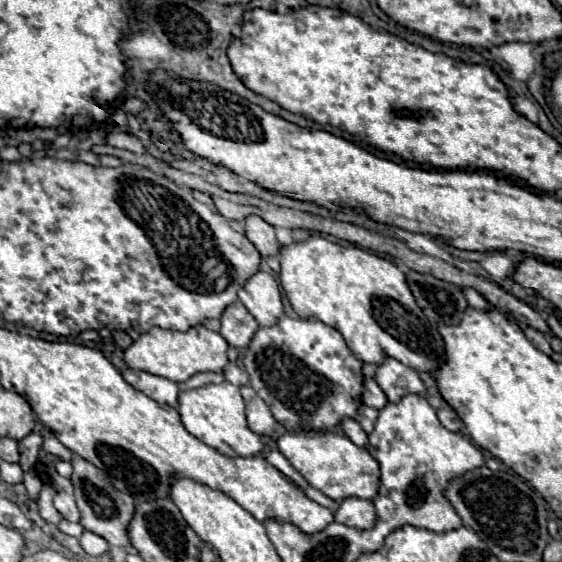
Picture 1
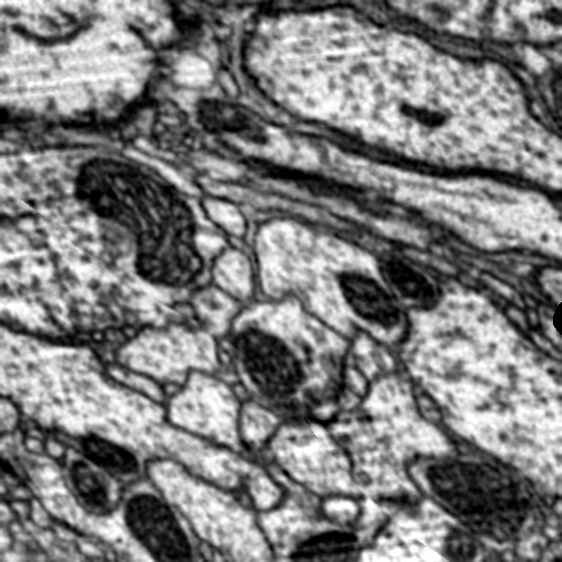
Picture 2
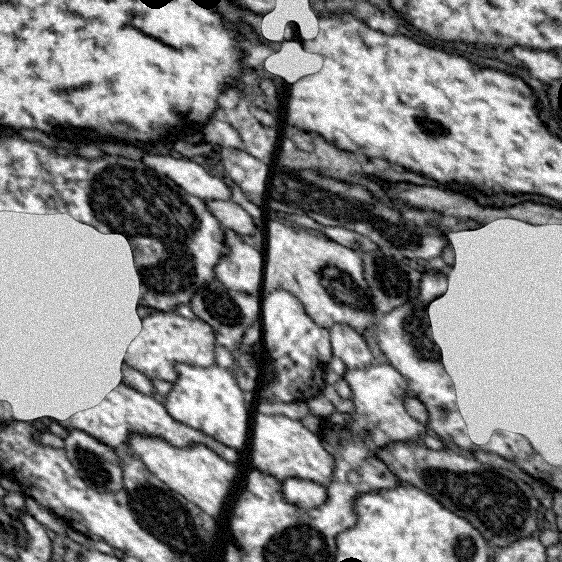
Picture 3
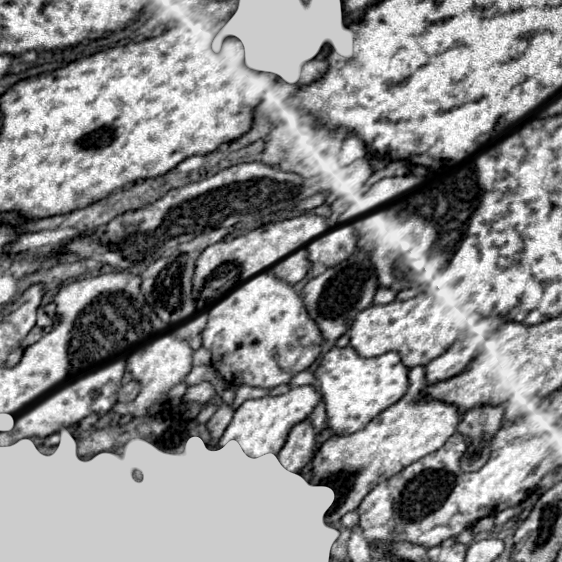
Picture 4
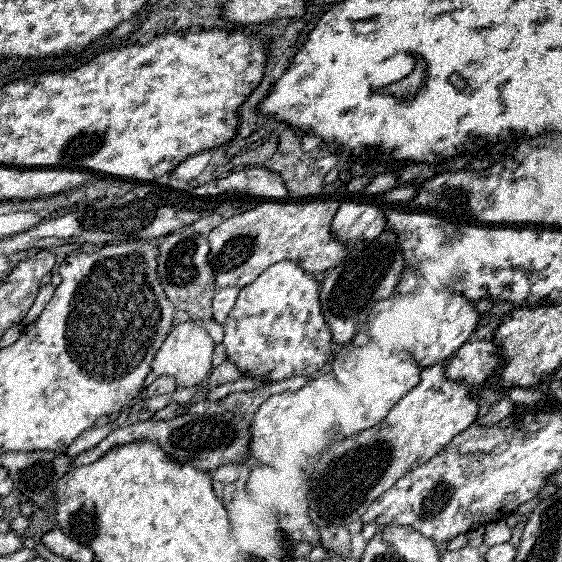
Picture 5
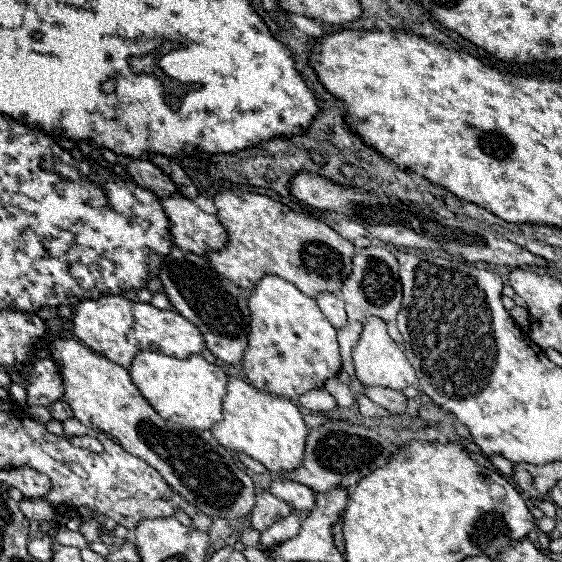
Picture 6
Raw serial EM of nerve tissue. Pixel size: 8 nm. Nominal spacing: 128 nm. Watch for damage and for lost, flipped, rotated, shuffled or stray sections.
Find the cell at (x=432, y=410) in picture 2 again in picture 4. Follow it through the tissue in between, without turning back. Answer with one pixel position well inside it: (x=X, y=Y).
(x=126, y=393)

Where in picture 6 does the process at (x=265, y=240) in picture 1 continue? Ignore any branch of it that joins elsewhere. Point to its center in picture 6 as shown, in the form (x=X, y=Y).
(x=144, y=174)

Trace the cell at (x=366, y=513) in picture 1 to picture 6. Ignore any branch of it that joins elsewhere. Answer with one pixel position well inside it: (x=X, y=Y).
(x=297, y=497)

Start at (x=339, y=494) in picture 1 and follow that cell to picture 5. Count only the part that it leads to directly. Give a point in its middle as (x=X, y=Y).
(x=291, y=428)

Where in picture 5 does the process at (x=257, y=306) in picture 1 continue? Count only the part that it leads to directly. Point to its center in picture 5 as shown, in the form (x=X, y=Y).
(x=362, y=218)

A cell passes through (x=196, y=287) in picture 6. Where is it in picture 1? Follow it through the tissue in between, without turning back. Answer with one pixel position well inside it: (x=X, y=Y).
(x=238, y=328)

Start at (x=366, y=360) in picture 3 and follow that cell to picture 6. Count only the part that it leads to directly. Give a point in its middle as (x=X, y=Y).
(x=331, y=305)

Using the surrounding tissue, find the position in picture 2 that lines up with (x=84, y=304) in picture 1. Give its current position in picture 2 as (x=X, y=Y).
(x=81, y=306)

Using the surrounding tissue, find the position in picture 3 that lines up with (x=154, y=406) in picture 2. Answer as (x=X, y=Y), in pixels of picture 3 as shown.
(x=160, y=402)

